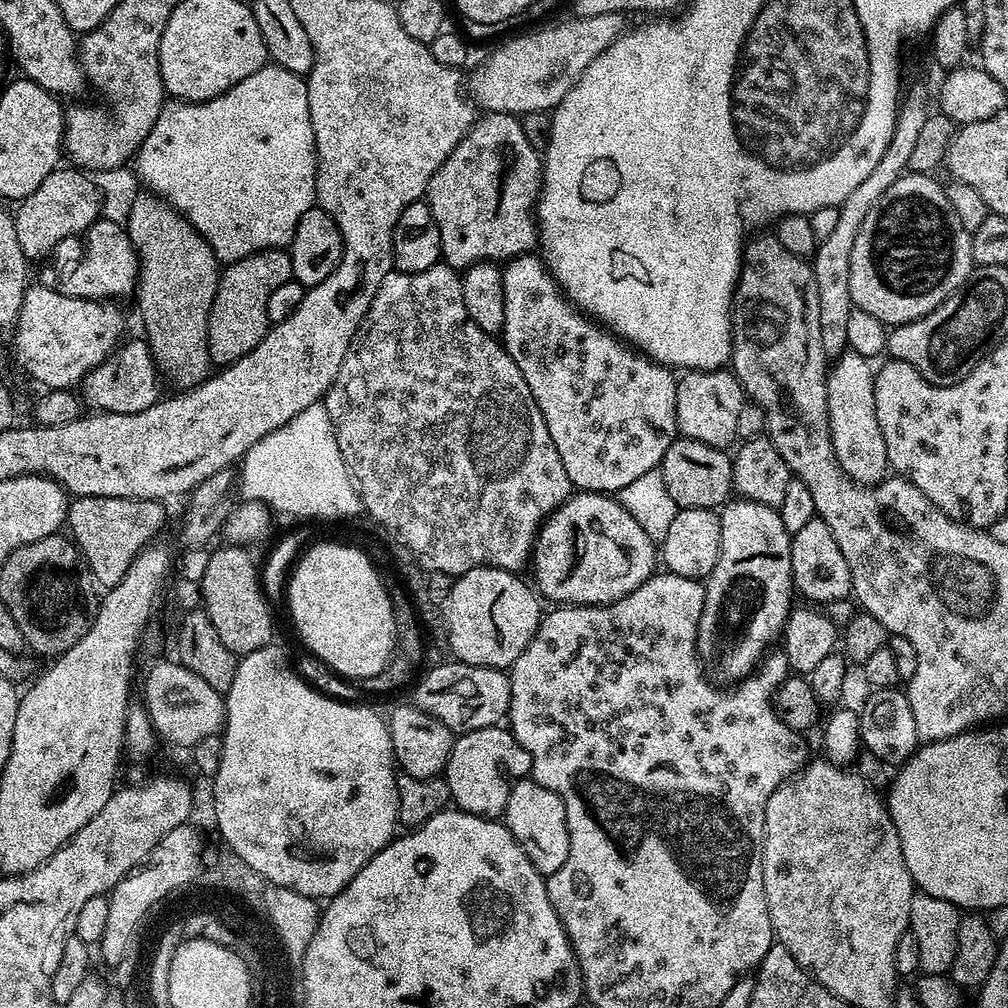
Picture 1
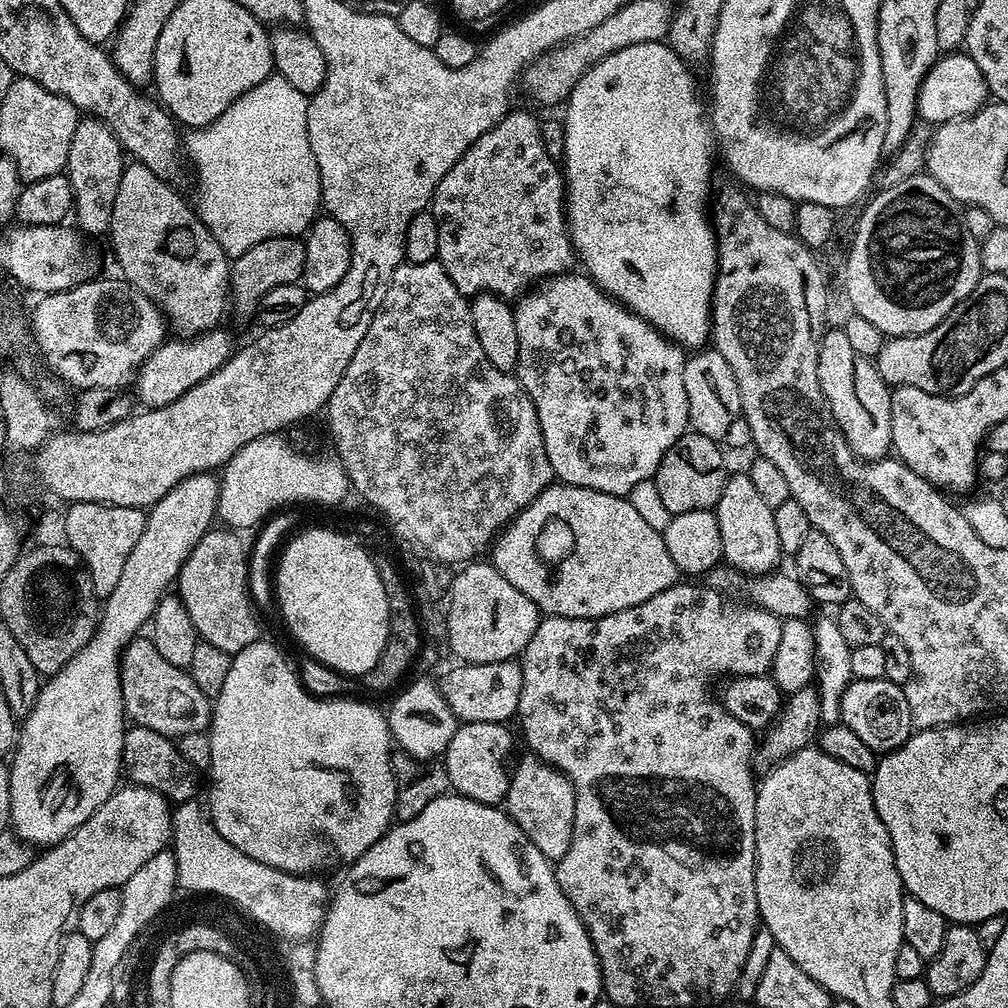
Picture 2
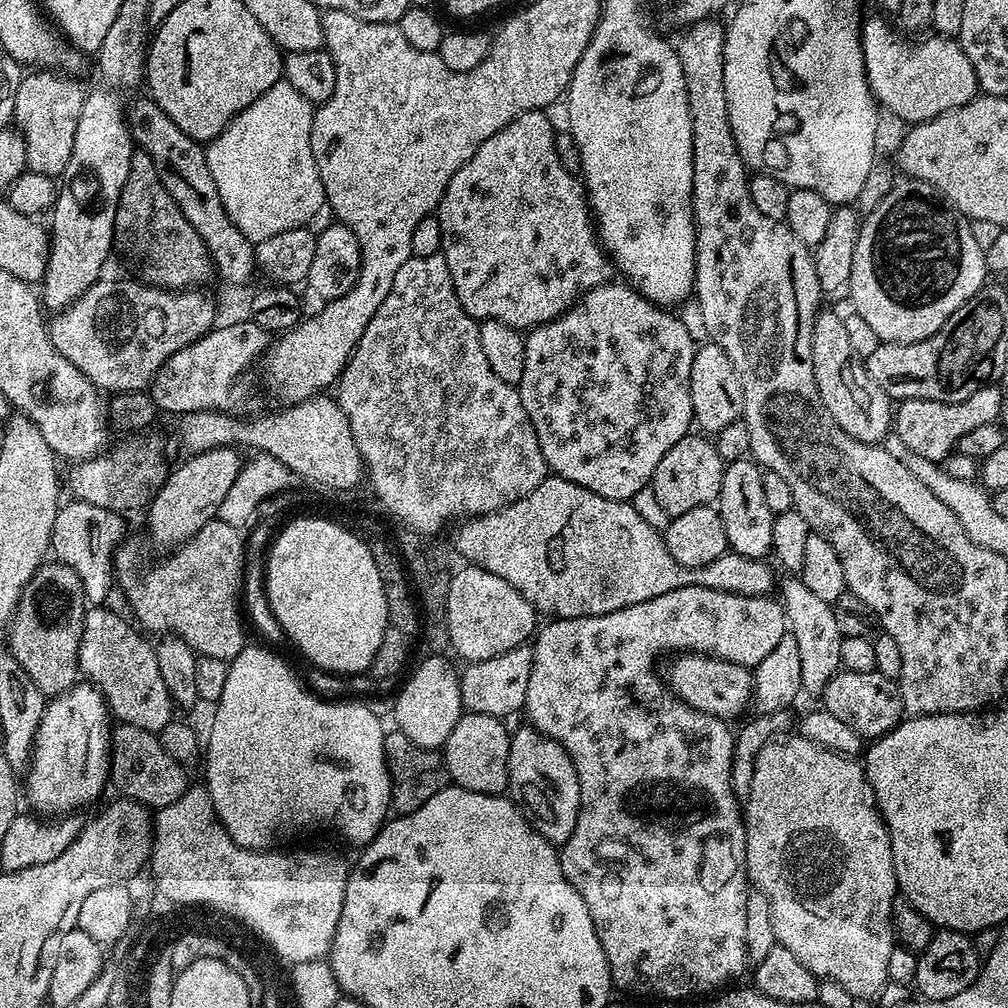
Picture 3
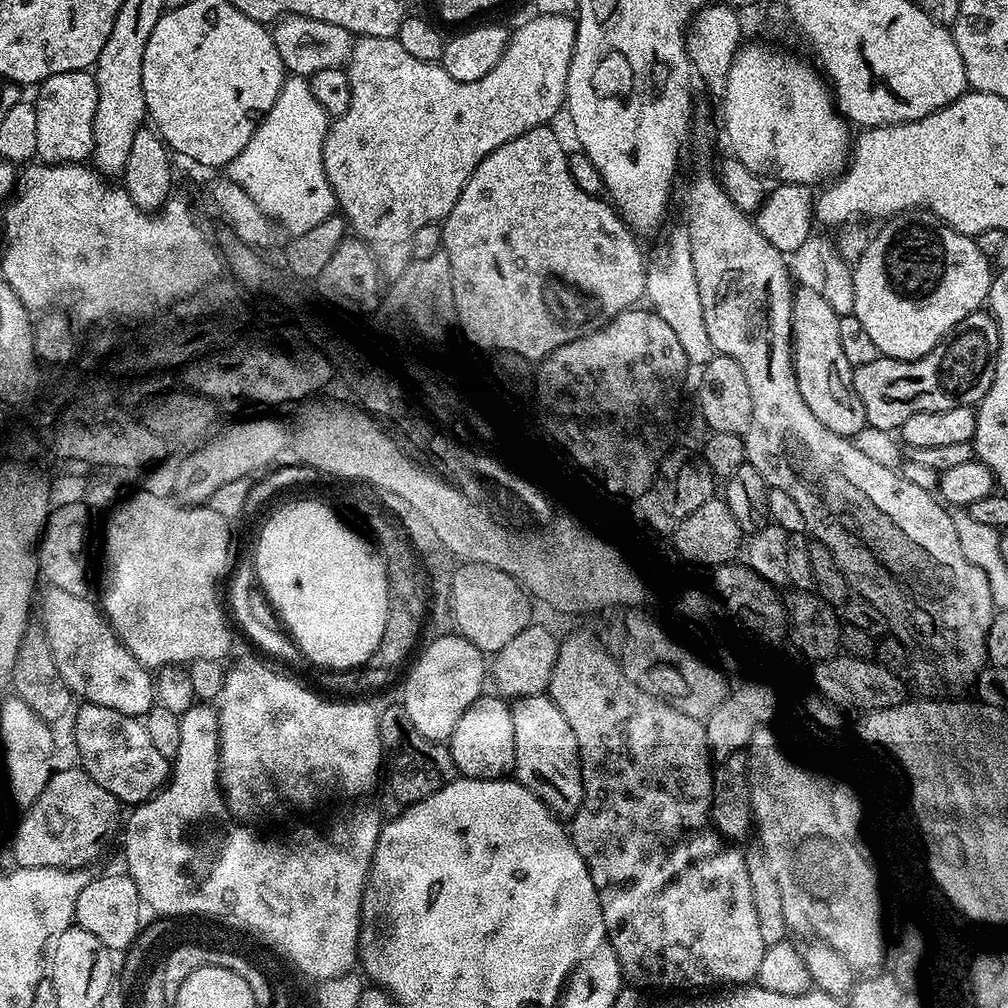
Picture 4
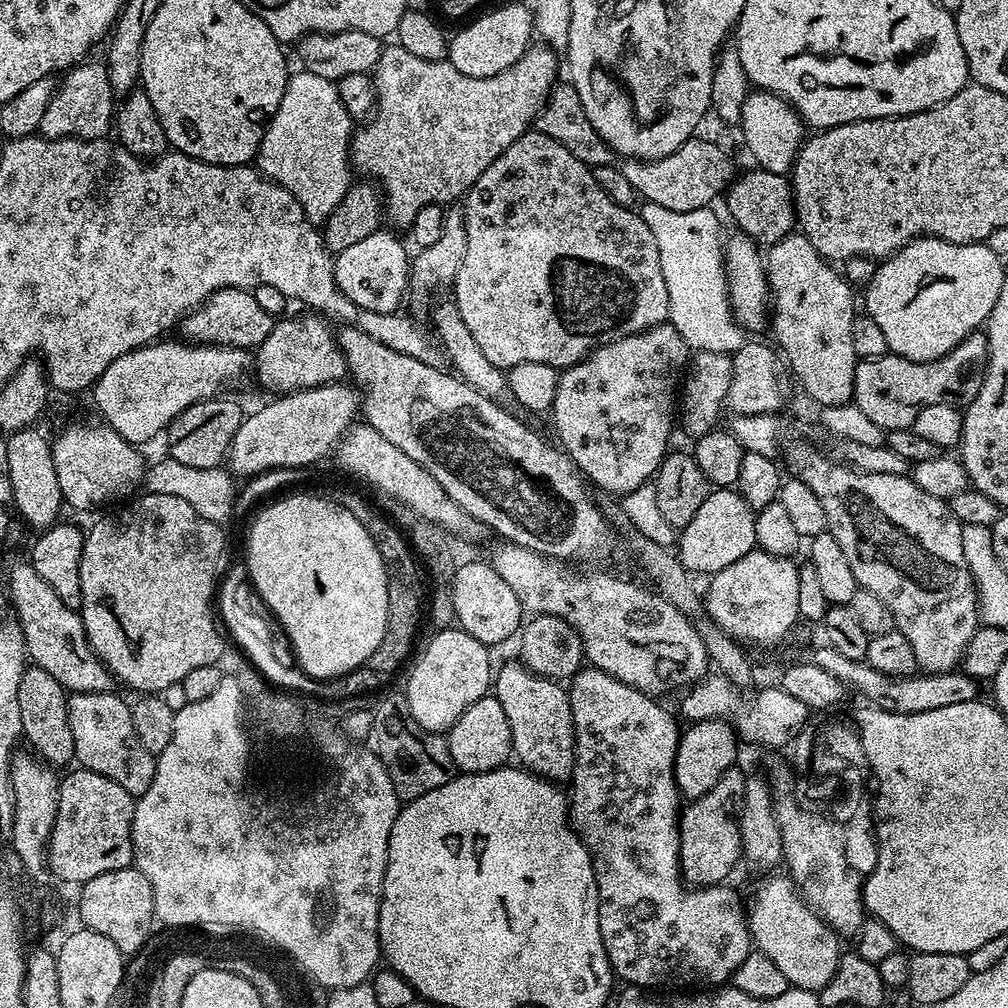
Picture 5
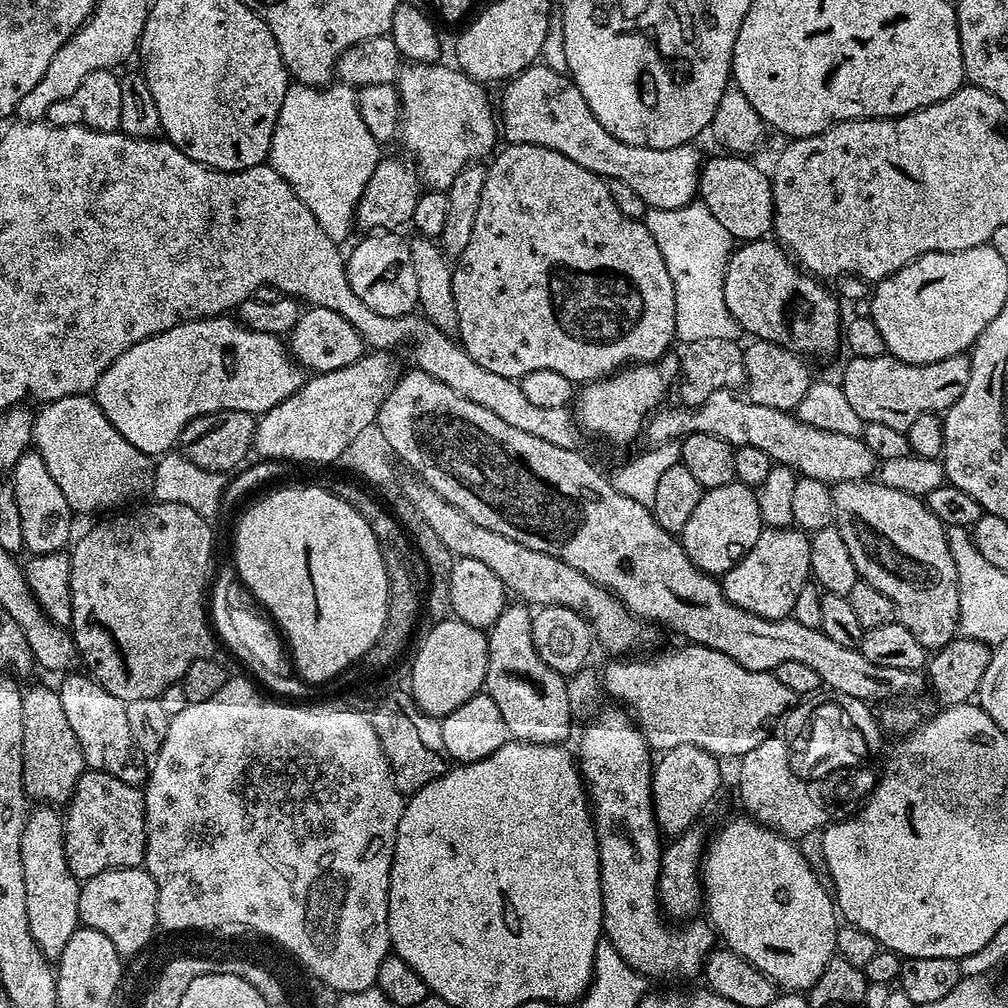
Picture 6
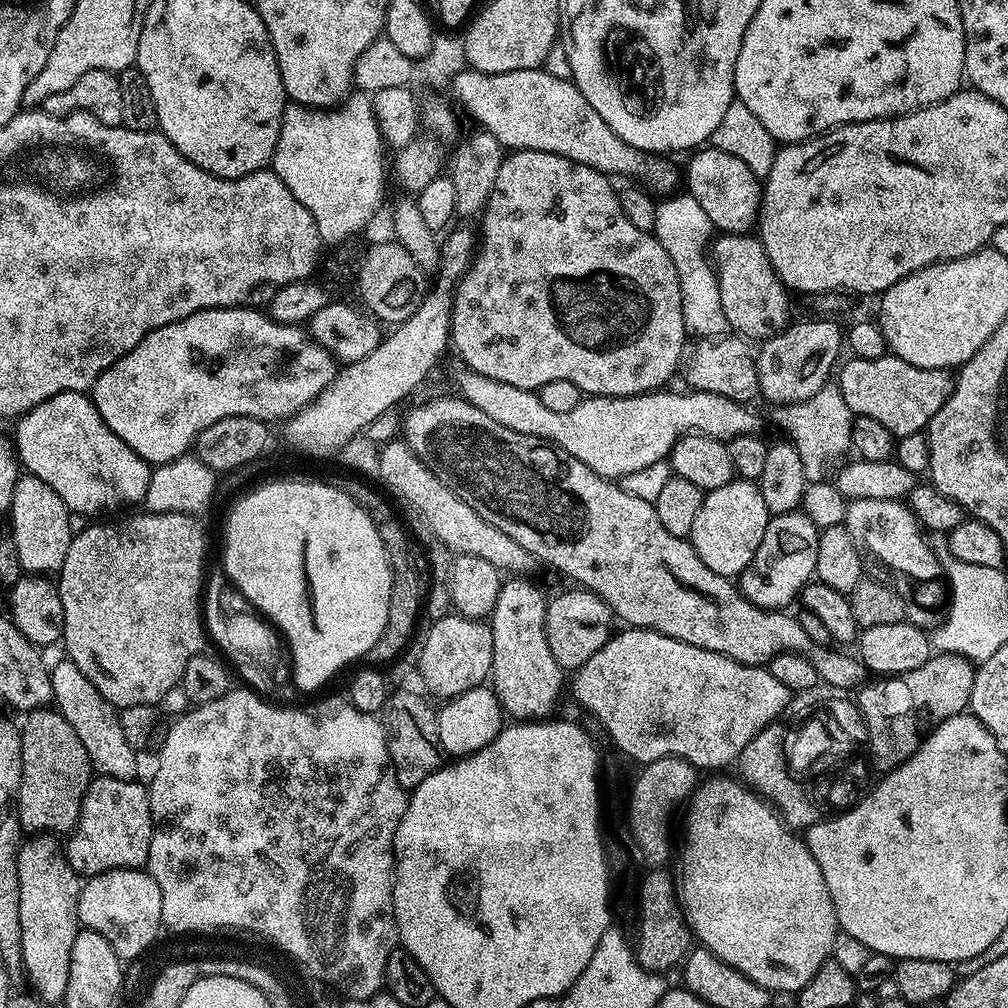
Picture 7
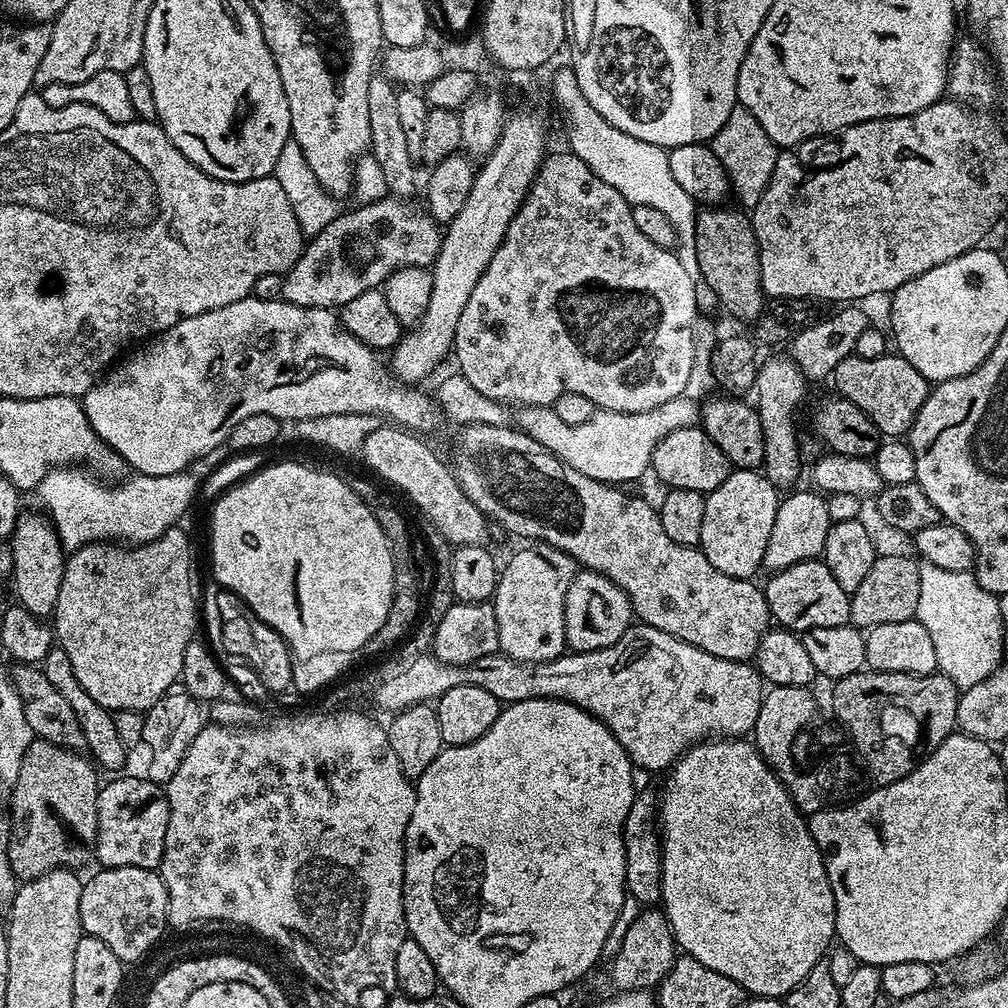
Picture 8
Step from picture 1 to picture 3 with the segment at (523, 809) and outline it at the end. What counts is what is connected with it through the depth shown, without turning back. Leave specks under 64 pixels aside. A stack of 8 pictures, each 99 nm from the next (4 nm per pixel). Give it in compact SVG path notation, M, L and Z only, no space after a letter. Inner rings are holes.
M523 726L511 733L510 758L508 759L508 791L513 804L520 809L524 820L542 838L546 838L553 846L563 846L574 834L574 826L578 822L578 810L580 809L580 787L578 786L578 774L572 765L570 754L557 740L552 740L549 736L531 726Z

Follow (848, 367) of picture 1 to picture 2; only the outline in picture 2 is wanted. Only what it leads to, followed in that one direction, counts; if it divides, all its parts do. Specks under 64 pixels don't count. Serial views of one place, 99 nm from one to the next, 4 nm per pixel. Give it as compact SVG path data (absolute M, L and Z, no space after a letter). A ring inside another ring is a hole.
M843 327L825 331L820 339L818 354L818 382L826 398L832 417L850 450L862 460L885 459L892 452L890 434L890 386L878 374L875 363L867 356L859 356L850 347Z

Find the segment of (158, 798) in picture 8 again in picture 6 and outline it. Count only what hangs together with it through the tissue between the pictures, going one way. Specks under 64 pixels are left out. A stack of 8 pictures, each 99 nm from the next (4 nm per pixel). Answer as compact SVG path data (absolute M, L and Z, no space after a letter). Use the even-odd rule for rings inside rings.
M84 771L62 818L76 820L78 830L102 834L102 858L111 868L139 868L144 862L144 794L105 772Z

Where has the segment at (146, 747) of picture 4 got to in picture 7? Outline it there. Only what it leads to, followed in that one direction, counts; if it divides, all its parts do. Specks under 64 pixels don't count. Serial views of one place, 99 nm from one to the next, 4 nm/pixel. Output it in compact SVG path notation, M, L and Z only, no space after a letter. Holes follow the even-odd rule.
M61 658L56 665L53 663L49 678L53 686L55 707L64 715L66 722L74 726L74 734L82 738L82 746L86 746L93 773L119 780L136 780L136 771L140 768L136 761L138 752L130 746L130 742L126 742L122 734L122 722L116 707L102 698L102 694L98 694L94 682L90 682L90 678L86 678L86 674L82 674L82 670L78 670L72 660Z

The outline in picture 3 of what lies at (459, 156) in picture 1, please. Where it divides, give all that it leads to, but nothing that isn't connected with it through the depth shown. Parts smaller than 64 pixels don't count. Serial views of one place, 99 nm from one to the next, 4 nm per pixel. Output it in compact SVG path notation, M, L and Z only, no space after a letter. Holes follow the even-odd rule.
M544 110L527 112L514 118L514 122L510 122L502 130L498 130L498 134L486 138L486 142L482 142L482 146L478 146L478 150L474 150L472 157L453 174L440 199L438 219L442 226L442 255L450 270L450 278L454 290L458 294L458 302L462 302L462 310L466 310L466 314L470 314L477 322L497 320L517 330L531 330L537 328L539 324L550 322L567 312L576 303L578 293L582 294L600 284L609 283L610 260L598 243L595 227L590 223L586 189L573 173L566 170L566 166L562 166L562 162L558 162L557 129L552 128L552 120L547 116L548 114Z

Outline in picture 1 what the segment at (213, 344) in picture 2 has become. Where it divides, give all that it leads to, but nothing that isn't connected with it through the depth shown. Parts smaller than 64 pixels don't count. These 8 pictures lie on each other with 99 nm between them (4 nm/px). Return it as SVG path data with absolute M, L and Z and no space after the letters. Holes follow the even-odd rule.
M125 339L97 368L91 368L85 374L82 381L82 400L87 407L88 404L92 407L89 409L114 414L138 414L162 399L162 377L156 371L156 363L148 349L147 339L139 339Z

